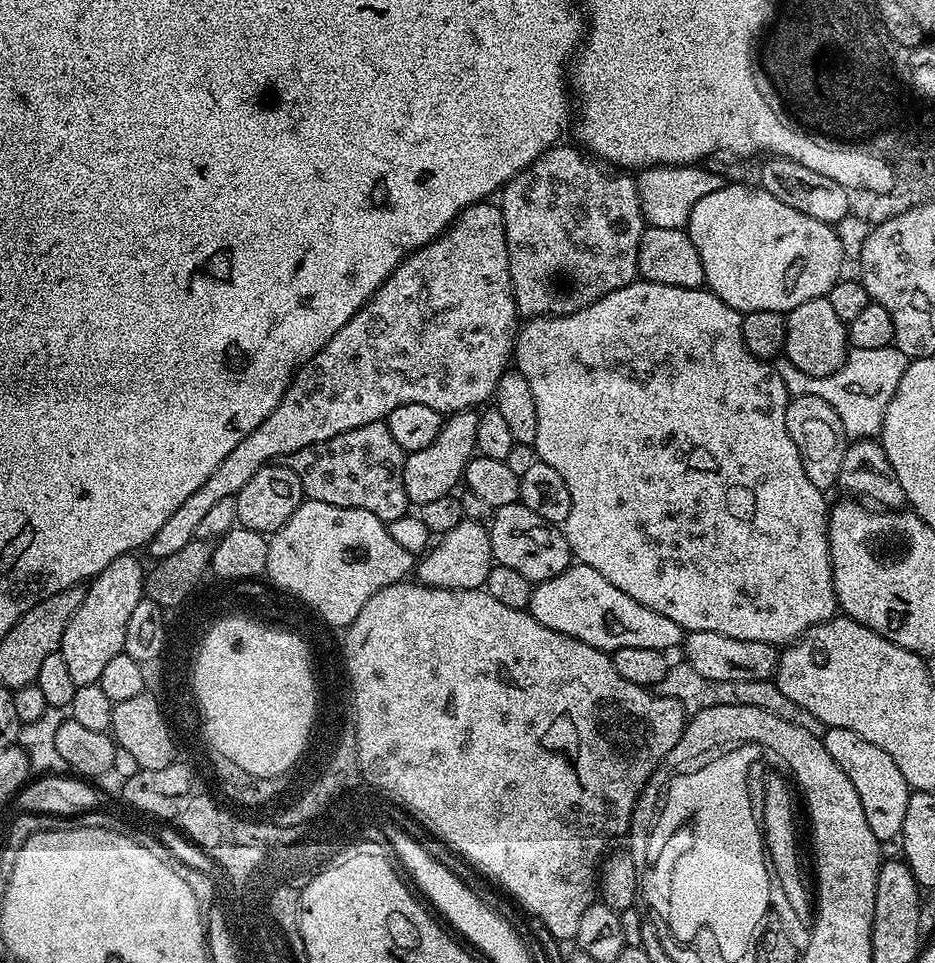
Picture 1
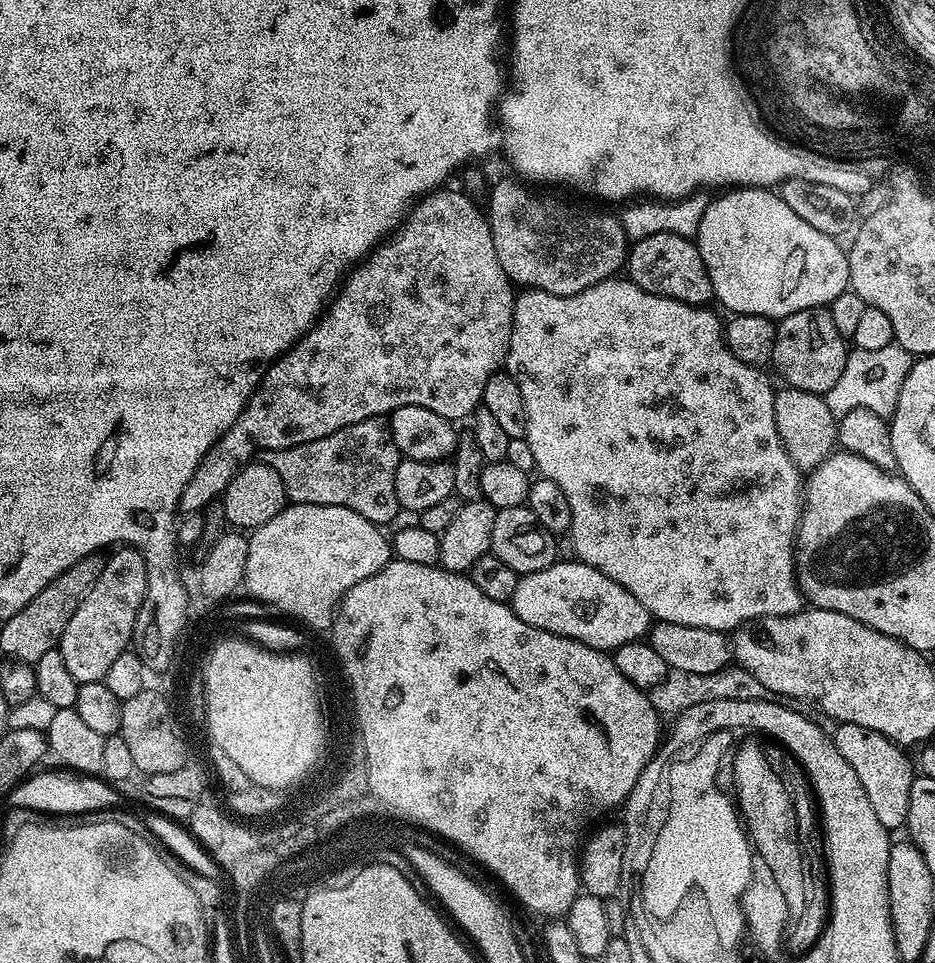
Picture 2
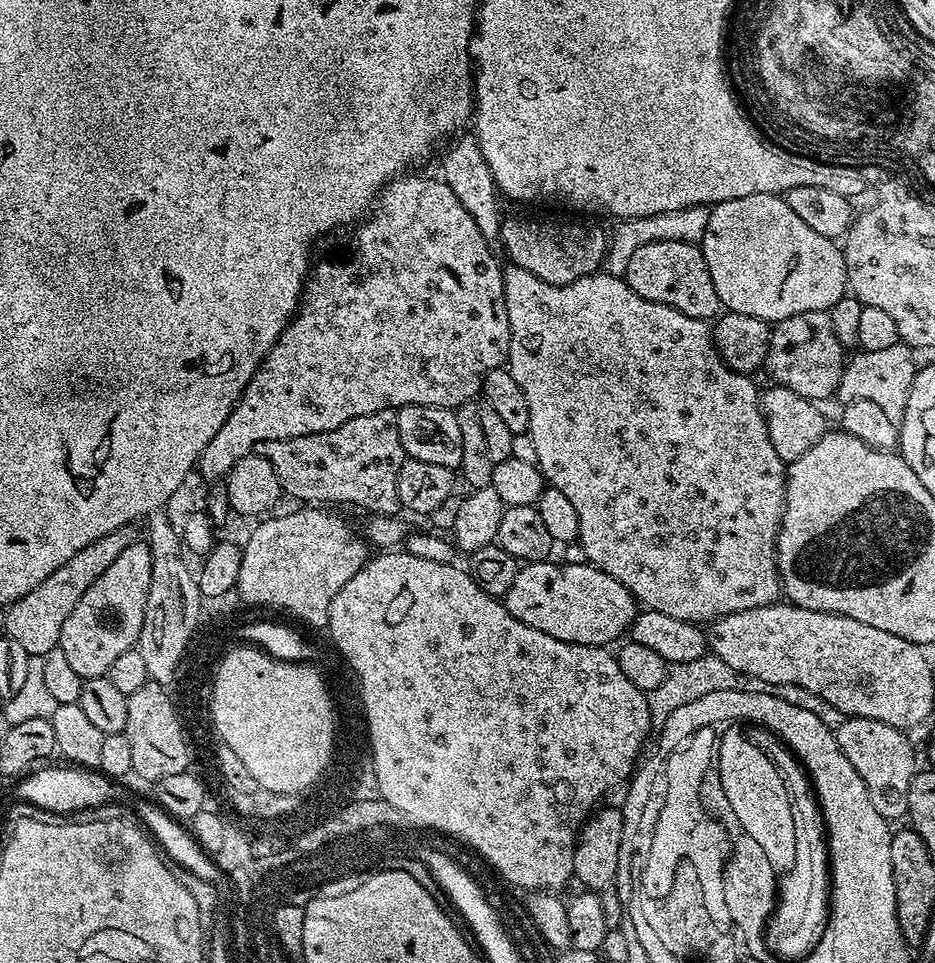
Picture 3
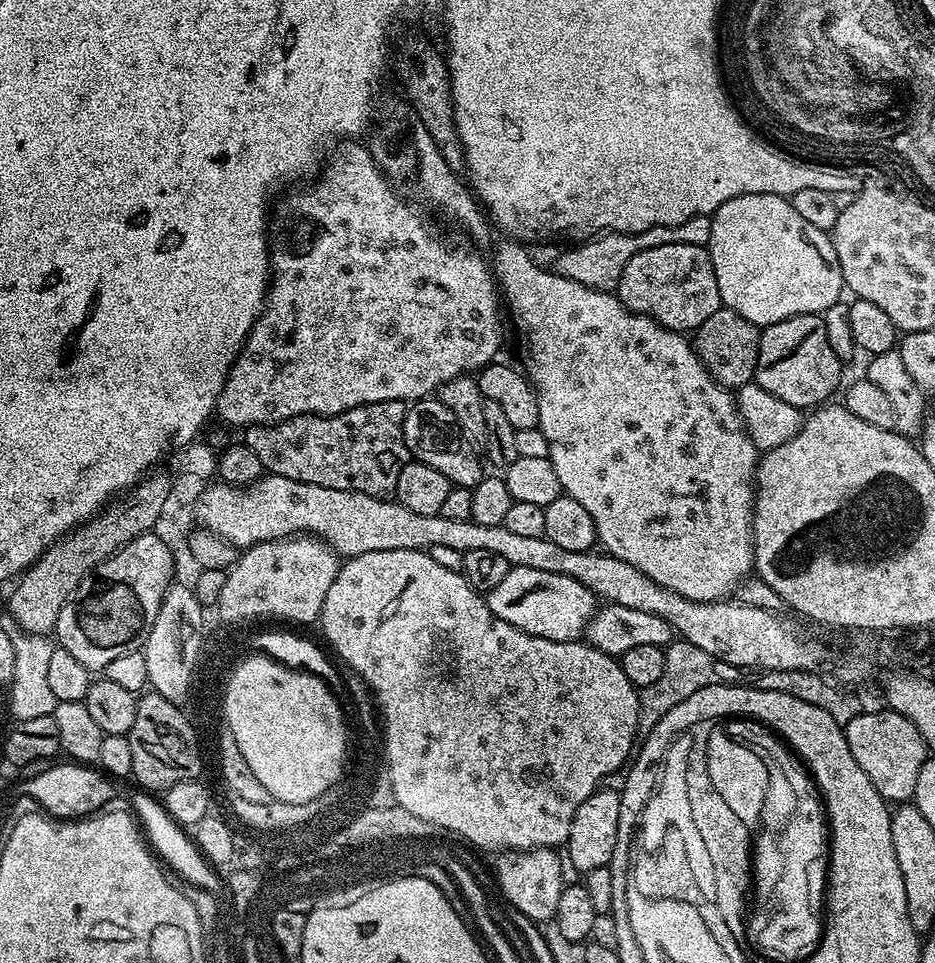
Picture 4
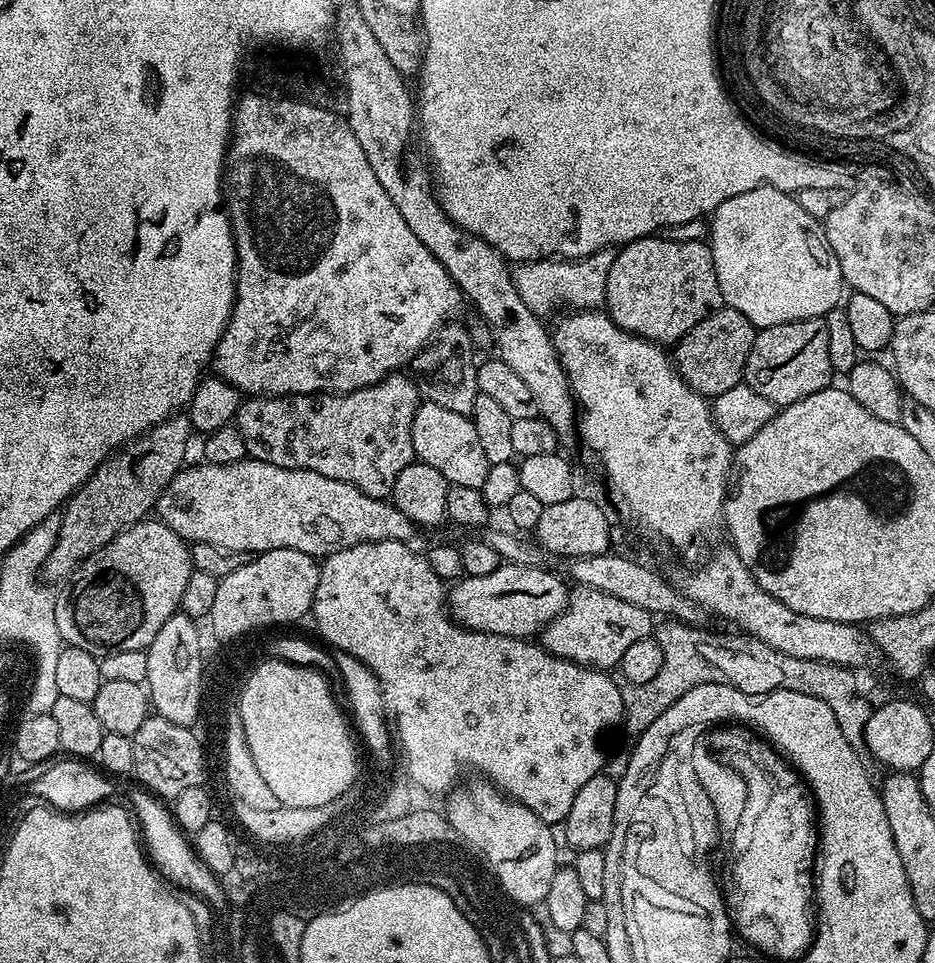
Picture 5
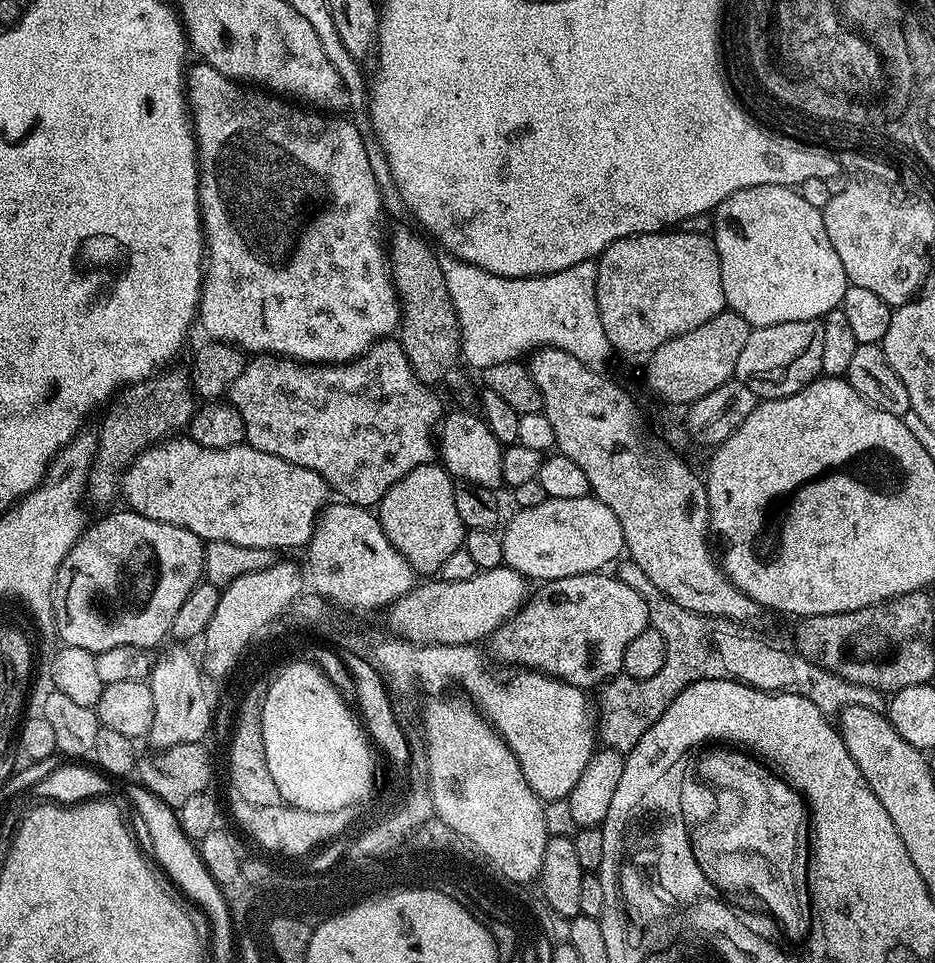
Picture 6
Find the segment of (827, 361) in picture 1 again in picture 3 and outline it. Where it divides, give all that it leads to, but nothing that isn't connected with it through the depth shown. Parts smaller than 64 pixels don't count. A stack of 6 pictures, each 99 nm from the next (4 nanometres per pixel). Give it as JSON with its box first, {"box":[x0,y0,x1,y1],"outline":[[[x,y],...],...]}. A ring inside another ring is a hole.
{"box":[764,312,846,402],"outline":[[[803,312],[779,321],[772,328],[768,353],[764,359],[766,372],[775,383],[802,394],[802,398],[824,402],[827,396],[837,395],[844,373],[846,350],[830,326],[828,312]]]}

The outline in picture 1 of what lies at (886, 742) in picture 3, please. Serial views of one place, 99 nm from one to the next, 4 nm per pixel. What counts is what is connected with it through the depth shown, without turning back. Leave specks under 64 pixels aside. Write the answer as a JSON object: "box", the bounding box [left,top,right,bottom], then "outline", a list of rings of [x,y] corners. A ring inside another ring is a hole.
{"box":[822,728,910,842],"outline":[[[829,728],[822,739],[830,758],[838,762],[842,774],[846,774],[854,790],[858,790],[858,799],[862,801],[866,823],[870,826],[870,830],[874,830],[874,838],[882,842],[888,842],[895,836],[897,839],[904,830],[910,789],[902,770],[898,770],[894,758],[890,758],[886,750],[878,750],[874,742],[866,742],[866,738],[854,734],[854,730]]]}

